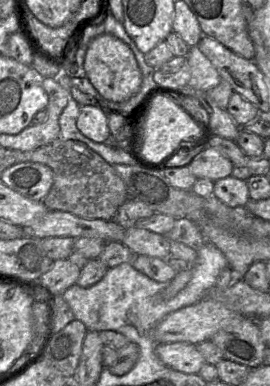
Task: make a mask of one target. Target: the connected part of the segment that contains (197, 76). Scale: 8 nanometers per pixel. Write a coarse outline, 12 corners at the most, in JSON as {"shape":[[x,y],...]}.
{"shape":[[198,46],[190,47],[187,86],[208,92],[220,74]]}

